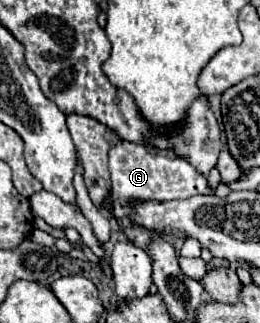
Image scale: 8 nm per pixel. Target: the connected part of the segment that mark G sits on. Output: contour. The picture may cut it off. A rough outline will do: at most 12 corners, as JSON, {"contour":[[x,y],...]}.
{"contour":[[119,139],[109,149],[113,215],[139,199],[211,195],[185,159]]}

